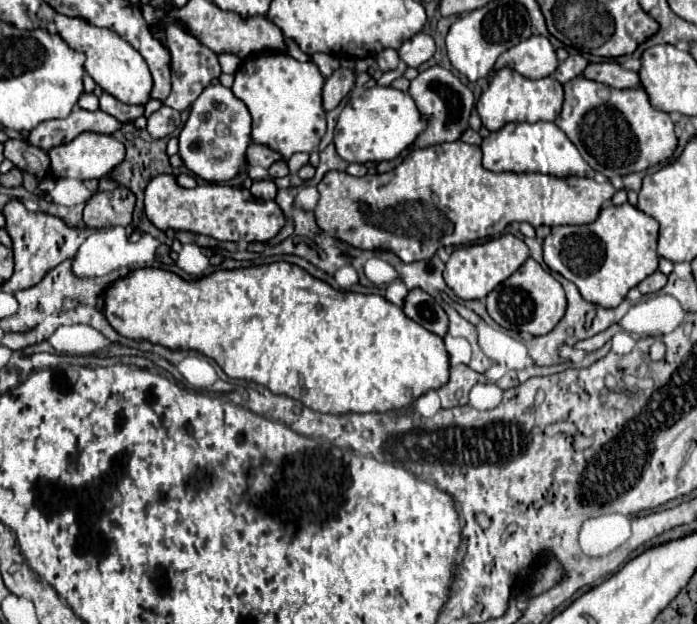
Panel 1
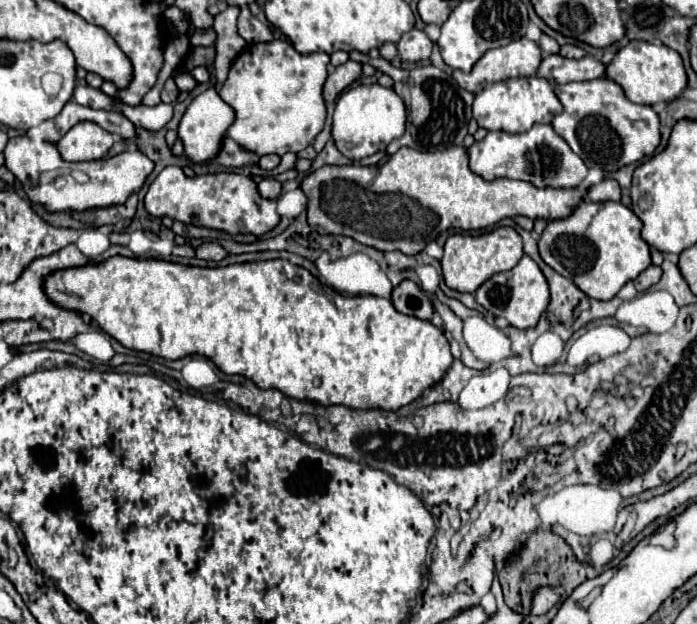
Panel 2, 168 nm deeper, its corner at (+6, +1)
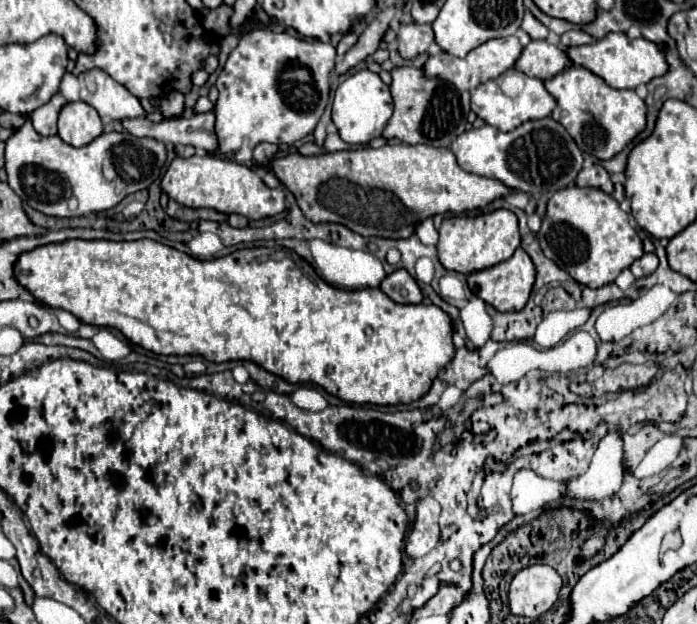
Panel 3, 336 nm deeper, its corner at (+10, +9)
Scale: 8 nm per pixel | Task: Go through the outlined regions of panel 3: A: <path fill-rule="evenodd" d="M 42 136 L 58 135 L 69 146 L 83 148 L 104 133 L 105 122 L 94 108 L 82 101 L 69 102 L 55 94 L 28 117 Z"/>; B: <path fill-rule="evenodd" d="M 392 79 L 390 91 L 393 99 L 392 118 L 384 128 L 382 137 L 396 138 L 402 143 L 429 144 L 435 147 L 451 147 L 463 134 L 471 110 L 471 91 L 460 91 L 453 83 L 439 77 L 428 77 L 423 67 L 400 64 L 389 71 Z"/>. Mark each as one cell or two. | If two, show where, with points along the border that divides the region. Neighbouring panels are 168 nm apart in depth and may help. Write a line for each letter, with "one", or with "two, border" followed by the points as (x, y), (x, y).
A: two, border (69, 102), (59, 112), (56, 123), (57, 134)
B: one

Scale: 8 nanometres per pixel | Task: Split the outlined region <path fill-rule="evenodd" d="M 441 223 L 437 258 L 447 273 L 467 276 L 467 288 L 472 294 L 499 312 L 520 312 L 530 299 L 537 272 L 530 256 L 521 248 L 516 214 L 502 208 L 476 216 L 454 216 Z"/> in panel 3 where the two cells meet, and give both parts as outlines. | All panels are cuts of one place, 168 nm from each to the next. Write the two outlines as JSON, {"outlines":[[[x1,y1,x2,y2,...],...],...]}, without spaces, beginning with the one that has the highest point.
{"outlines":[[[496,209,493,212,476,216,454,216,446,218,439,227,437,258,447,273,469,276,479,270,486,270,512,258,514,251,521,247,518,219,511,209]],[[519,247,514,251,512,258,505,262,469,274,467,288,472,290,472,294,499,312,520,312,530,299,534,283,536,283,536,273,536,267,534,267,530,256]]]}

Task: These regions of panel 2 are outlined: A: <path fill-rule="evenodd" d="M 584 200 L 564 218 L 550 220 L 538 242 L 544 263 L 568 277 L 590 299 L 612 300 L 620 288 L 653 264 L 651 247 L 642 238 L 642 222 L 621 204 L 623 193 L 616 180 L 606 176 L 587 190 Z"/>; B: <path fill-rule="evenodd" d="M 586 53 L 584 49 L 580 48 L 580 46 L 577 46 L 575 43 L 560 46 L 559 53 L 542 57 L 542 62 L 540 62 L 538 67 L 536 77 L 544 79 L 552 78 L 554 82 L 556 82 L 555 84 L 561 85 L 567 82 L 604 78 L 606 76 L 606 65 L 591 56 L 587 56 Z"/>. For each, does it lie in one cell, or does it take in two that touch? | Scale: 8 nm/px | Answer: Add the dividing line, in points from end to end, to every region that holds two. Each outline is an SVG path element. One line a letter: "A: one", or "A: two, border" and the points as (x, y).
A: two, border (585, 199), (592, 201), (603, 201), (605, 199), (619, 201)
B: two, border (559, 52), (568, 58), (579, 58), (586, 55)

